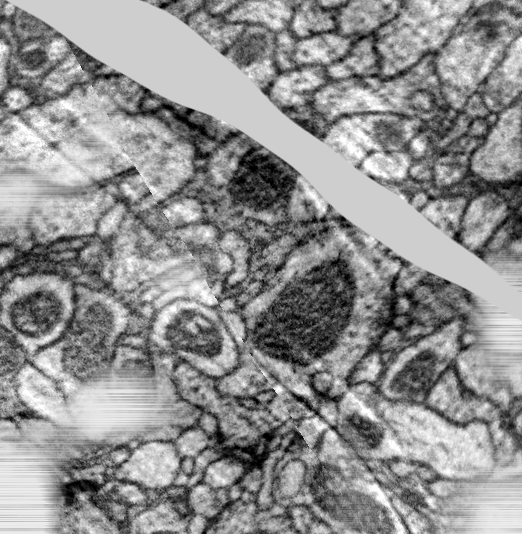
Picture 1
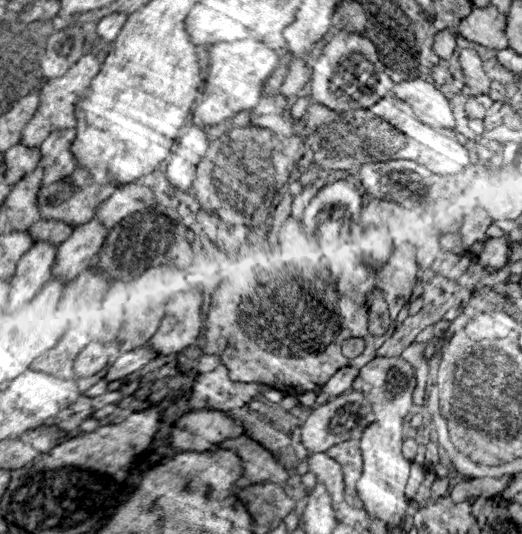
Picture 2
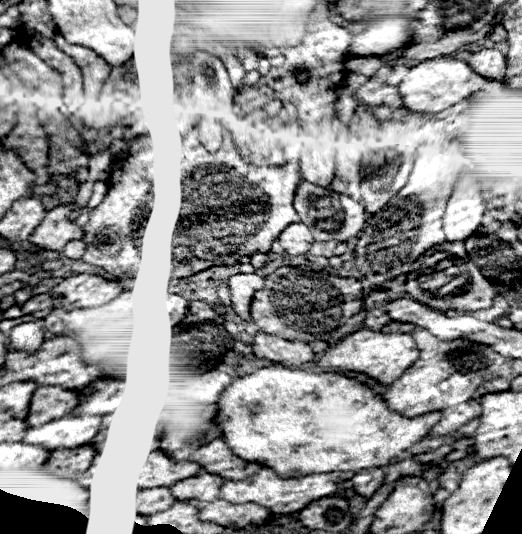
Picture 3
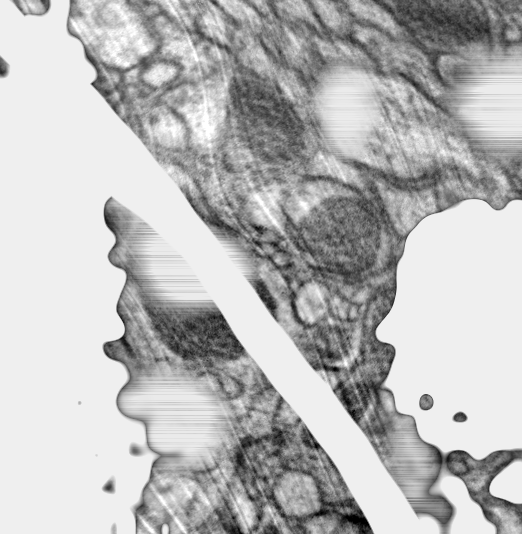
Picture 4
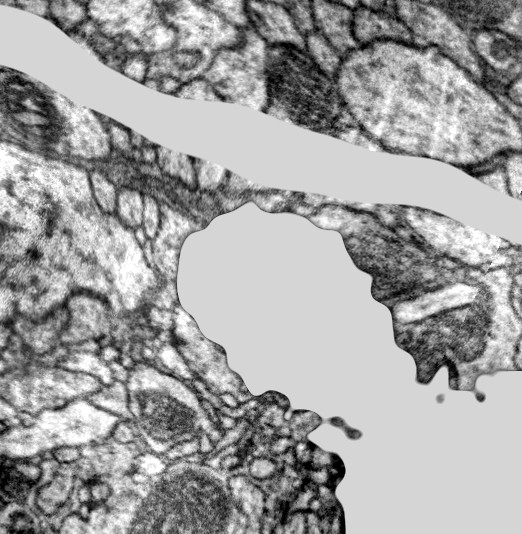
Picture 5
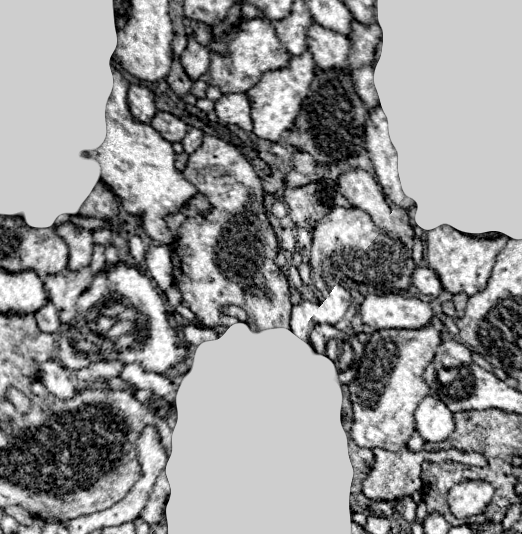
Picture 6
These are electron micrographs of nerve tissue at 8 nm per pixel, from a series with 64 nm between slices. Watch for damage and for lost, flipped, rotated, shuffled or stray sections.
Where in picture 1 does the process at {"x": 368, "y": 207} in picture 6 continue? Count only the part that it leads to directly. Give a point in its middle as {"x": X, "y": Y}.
{"x": 188, "y": 211}

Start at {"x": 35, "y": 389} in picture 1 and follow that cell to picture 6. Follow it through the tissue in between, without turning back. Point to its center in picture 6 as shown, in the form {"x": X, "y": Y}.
{"x": 435, "y": 422}

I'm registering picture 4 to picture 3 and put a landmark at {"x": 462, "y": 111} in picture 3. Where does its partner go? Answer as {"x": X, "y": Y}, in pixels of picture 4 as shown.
{"x": 325, "y": 484}

